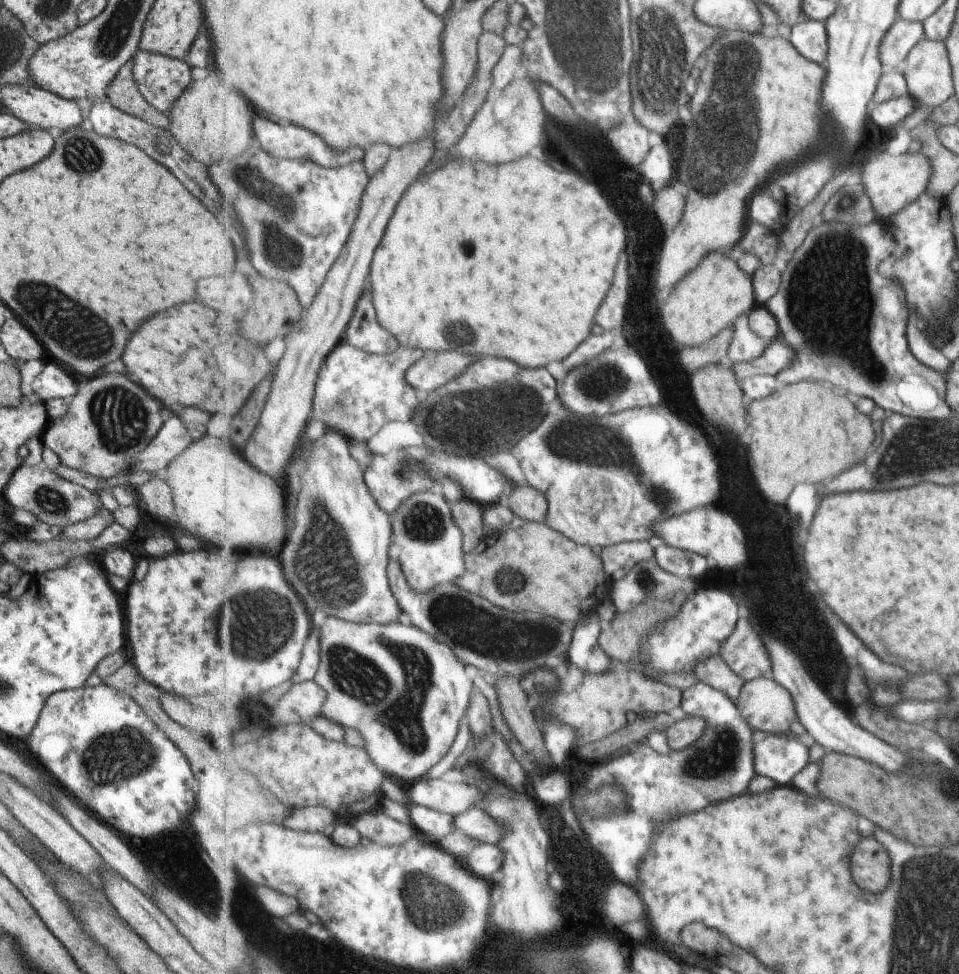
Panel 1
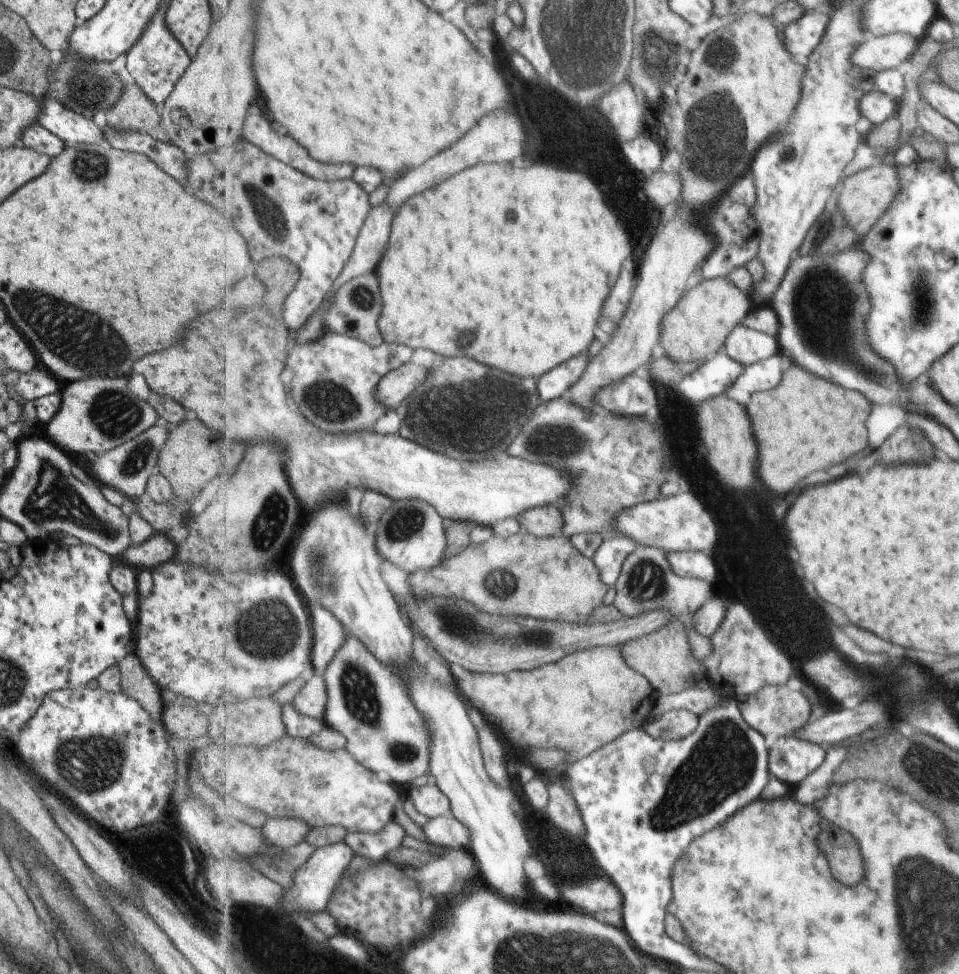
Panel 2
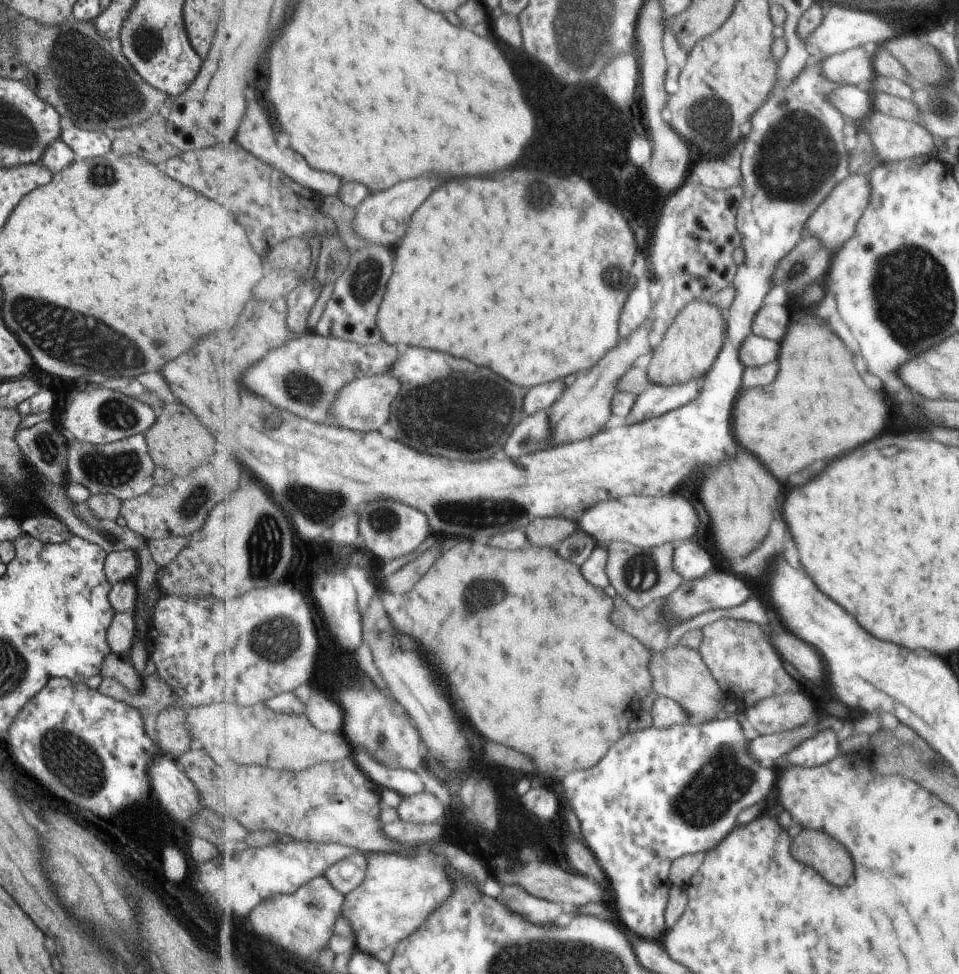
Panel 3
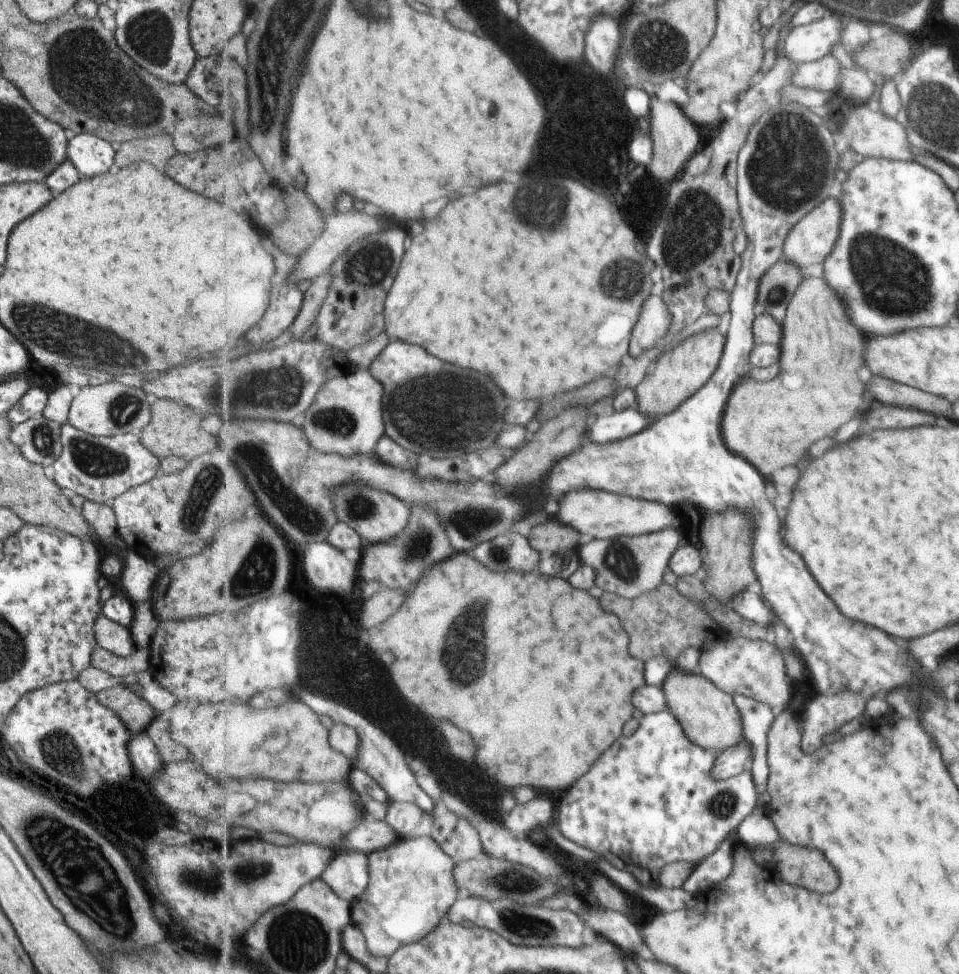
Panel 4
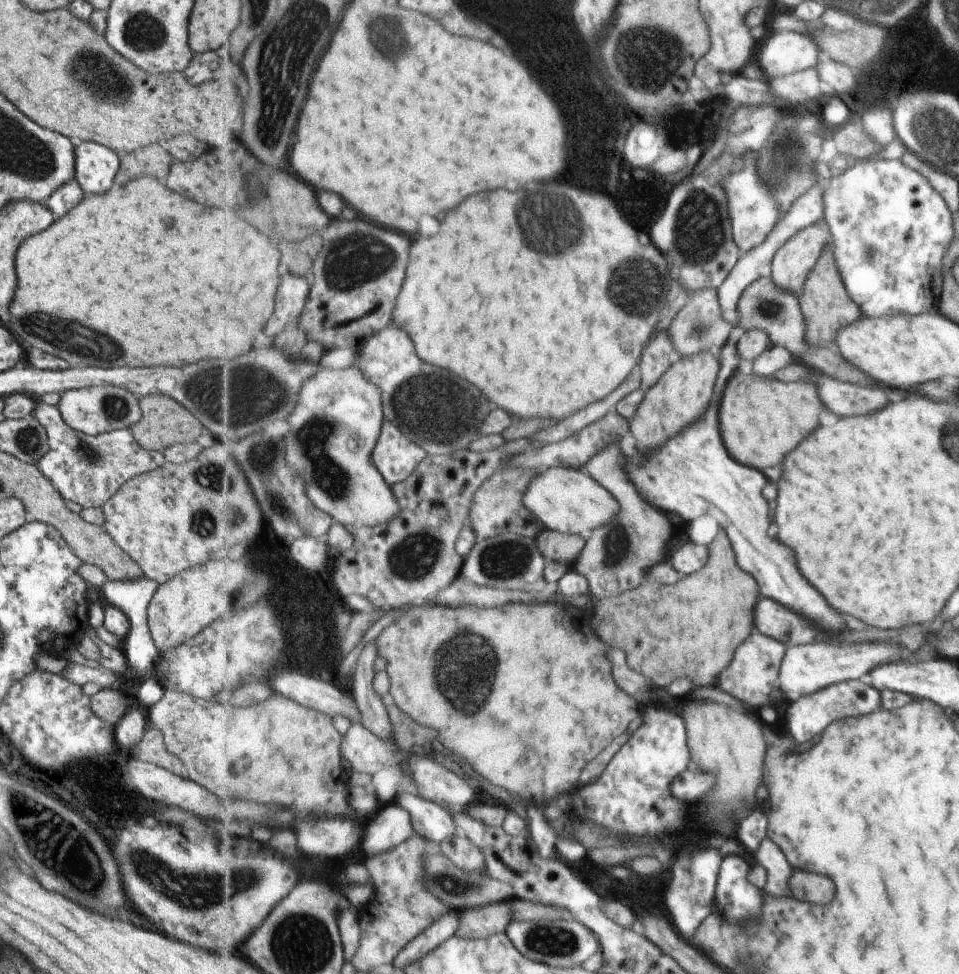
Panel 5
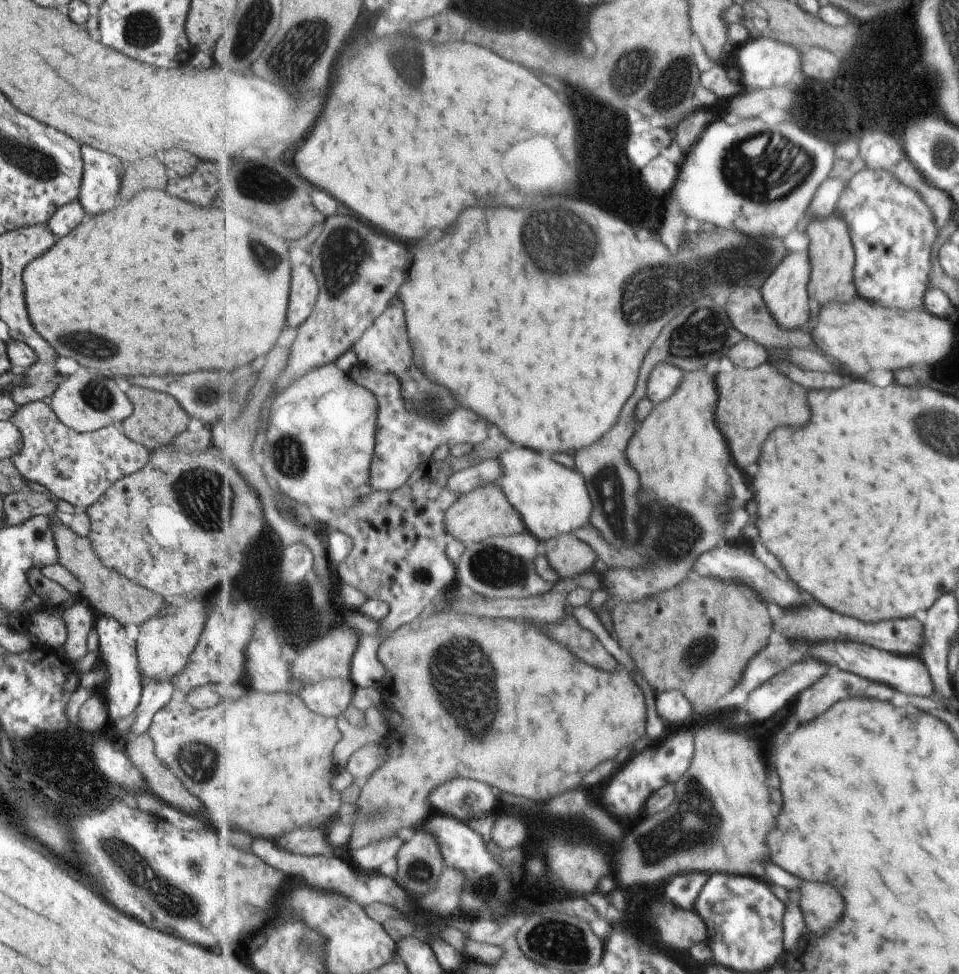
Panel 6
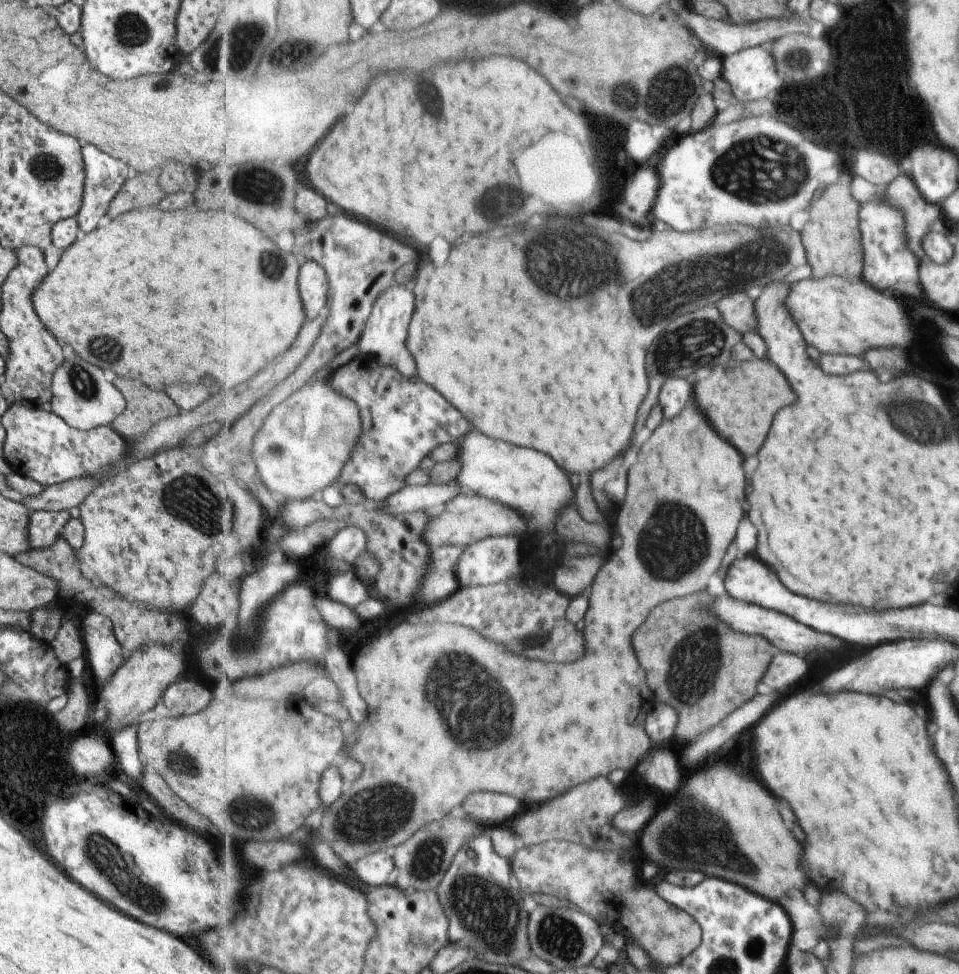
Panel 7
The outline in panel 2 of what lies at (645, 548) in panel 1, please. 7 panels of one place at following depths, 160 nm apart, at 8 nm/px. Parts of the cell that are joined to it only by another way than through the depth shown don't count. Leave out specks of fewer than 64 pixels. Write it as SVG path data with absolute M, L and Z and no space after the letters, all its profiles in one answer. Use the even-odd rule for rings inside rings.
M621 535L604 540L599 546L593 560L600 572L601 580L604 580L606 585L613 587L613 584L617 582L625 560L637 550L637 544L631 538Z

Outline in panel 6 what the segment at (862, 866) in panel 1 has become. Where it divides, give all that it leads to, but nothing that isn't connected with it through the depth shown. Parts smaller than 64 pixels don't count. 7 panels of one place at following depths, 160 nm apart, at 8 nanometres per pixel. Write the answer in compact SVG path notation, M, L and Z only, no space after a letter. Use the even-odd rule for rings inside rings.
M801 880L798 897L806 926L815 934L825 934L843 916L845 900L831 884Z

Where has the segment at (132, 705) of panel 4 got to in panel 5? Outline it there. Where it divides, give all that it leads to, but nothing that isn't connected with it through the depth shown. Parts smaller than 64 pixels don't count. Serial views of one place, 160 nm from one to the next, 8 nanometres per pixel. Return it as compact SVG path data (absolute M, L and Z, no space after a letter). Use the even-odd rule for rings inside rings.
M108 686L89 697L89 708L92 714L111 727L117 725L125 708L130 704L131 702L121 694L118 687Z

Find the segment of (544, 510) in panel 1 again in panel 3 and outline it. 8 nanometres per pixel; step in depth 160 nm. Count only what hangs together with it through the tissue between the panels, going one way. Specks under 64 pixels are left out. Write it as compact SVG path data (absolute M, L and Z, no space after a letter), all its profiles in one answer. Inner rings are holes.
M541 517L529 523L525 531L536 547L560 549L561 542L569 538L576 530L572 520L565 517Z

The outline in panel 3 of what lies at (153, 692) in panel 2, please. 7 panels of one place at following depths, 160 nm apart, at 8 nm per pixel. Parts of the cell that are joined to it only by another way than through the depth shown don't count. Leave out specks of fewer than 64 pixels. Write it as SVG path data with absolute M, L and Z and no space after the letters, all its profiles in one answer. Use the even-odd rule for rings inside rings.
M109 652L101 663L99 675L118 680L132 693L139 693L144 687L144 680L133 668L127 653L117 654Z

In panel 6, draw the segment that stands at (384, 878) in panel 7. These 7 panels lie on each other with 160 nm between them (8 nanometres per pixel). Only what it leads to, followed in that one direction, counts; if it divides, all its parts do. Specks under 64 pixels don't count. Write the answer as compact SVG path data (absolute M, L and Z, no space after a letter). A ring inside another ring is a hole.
M401 838L381 840L377 844L369 844L369 846L361 848L361 850L357 850L357 852L353 852L353 858L369 874L379 872L379 874L391 876L395 882L399 882L399 878L397 878L397 854L399 854L403 844Z

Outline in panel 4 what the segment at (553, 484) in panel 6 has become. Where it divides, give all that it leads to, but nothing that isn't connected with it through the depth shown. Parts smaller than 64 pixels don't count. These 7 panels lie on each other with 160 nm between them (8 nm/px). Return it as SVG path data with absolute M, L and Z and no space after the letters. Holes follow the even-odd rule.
M581 488L567 492L561 502L556 505L555 519L561 524L571 526L579 532L584 542L591 540L604 540L619 536L640 536L665 530L673 526L679 518L673 512L673 508L643 498L636 498L605 490L593 490L593 488Z

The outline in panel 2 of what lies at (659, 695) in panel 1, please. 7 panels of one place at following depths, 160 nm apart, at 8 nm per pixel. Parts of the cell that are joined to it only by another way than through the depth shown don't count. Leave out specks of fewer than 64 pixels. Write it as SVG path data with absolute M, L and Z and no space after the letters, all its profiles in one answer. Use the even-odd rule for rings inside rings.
M603 646L585 652L575 652L557 664L547 664L529 672L513 672L513 674L499 674L499 676L473 674L473 678L469 678L471 674L462 667L453 666L451 670L453 670L453 677L459 681L461 694L464 697L467 694L471 702L481 712L485 712L491 722L501 724L509 734L509 738L513 740L513 744L523 748L563 748L571 752L569 760L581 760L593 754L597 748L607 746L607 742L616 740L629 730L644 726L647 718L651 716L655 699L660 694L648 677L631 668L625 656L621 654L621 646ZM575 686L583 686L585 696L589 688L589 698L583 700L581 696L577 696Z

